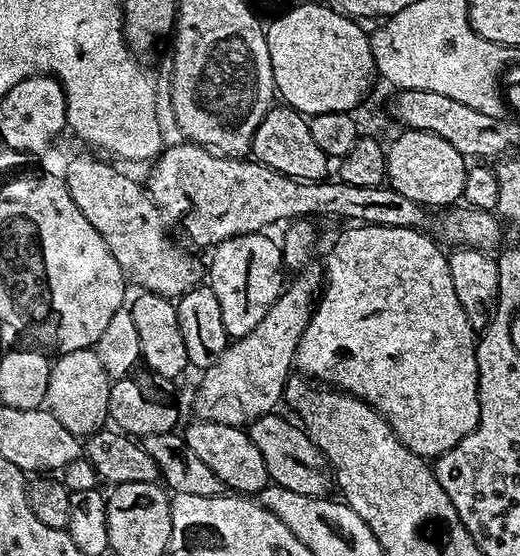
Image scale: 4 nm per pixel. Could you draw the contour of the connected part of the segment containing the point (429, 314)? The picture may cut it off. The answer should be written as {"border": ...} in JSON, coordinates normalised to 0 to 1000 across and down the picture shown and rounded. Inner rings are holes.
{"border":[[[683,403],[673,408],[637,442],[629,457],[629,493],[625,486],[625,513],[617,534],[606,552],[606,565],[594,576],[579,612],[571,619],[567,658],[577,674],[588,676],[608,689],[650,698],[708,723],[725,743],[742,752],[752,773],[779,797],[796,817],[815,827],[835,827],[846,817],[863,813],[902,777],[921,766],[921,664],[913,646],[915,595],[906,595],[902,559],[887,554],[887,540],[879,540],[879,518],[871,518],[871,496],[863,496],[860,457],[812,412],[748,410],[746,406],[710,406]]]}

